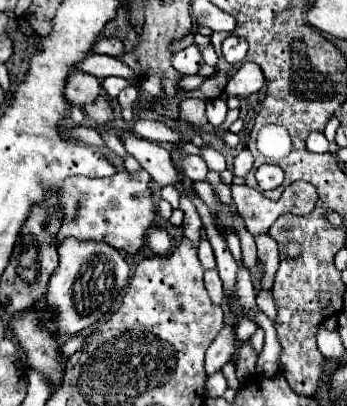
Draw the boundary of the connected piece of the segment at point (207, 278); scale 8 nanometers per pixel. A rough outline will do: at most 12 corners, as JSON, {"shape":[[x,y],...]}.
{"shape":[[216,269],[204,273],[212,303],[222,305],[222,281]]}

